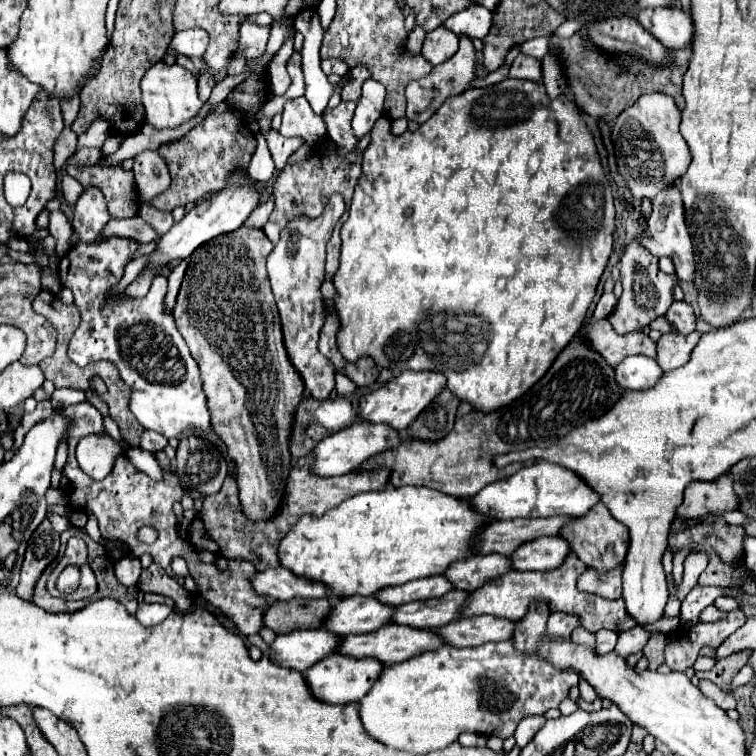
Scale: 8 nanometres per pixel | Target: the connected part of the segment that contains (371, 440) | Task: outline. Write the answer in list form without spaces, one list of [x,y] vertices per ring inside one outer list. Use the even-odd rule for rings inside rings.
[[[358,421],[358,423],[334,433],[334,435],[322,439],[314,447],[314,455],[316,455],[316,461],[312,463],[314,473],[318,473],[322,477],[350,473],[352,469],[362,465],[362,461],[366,461],[378,453],[384,453],[386,449],[394,449],[394,445],[398,445],[398,441],[402,441],[400,433],[394,433],[394,429],[390,429],[388,425],[374,425],[368,421]]]

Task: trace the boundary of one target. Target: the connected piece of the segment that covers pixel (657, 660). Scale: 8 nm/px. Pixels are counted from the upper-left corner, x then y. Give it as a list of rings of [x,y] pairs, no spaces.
[[[660,633],[660,637],[652,637],[652,641],[648,641],[648,645],[644,647],[644,657],[650,661],[650,669],[656,671],[662,663],[664,663],[664,637]]]

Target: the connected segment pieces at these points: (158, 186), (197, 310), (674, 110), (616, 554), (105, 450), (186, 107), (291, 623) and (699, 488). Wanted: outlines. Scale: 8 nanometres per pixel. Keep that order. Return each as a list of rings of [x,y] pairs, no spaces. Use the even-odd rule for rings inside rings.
[[[142,151],[134,157],[134,175],[144,203],[160,195],[170,185],[170,173],[158,151]]]
[[[242,225],[234,233],[226,233],[200,245],[190,255],[190,265],[186,269],[182,289],[178,293],[174,321],[184,337],[192,357],[196,359],[204,383],[204,393],[208,401],[208,411],[212,417],[212,427],[216,435],[224,441],[228,457],[236,465],[236,481],[240,489],[242,513],[248,521],[270,521],[278,515],[286,477],[292,469],[290,465],[290,435],[294,413],[302,401],[304,383],[300,373],[288,359],[284,349],[284,335],[280,329],[280,317],[270,291],[266,275],[266,257],[272,251],[272,243],[262,233],[260,227]]]
[[[646,93],[646,95],[638,97],[638,101],[630,109],[624,109],[622,117],[618,117],[616,123],[612,125],[612,143],[616,149],[618,171],[626,179],[626,185],[628,185],[632,197],[654,199],[660,189],[674,183],[688,169],[690,151],[688,151],[684,137],[680,135],[680,129],[678,129],[680,115],[682,115],[682,111],[674,105],[672,97],[666,97],[666,93]]]
[[[596,505],[594,509],[590,509],[586,515],[578,517],[574,523],[566,525],[560,533],[560,537],[564,537],[572,551],[592,569],[598,569],[600,573],[608,573],[616,567],[620,567],[626,559],[628,553],[628,543],[630,543],[630,531],[626,529],[626,525],[622,525],[620,521],[616,521],[612,517],[612,513],[606,509],[606,505]]]
[[[108,433],[104,435],[88,435],[82,437],[76,447],[76,459],[84,473],[92,479],[104,479],[112,473],[114,461],[124,455],[124,447],[120,441],[112,439]]]
[[[160,61],[152,65],[142,77],[142,105],[146,111],[146,121],[150,125],[154,125],[156,129],[174,129],[198,115],[204,103],[198,99],[198,81],[188,69],[176,63],[168,65]]]
[[[296,597],[292,601],[276,601],[264,613],[264,625],[278,635],[292,633],[296,629],[320,627],[326,621],[330,609],[332,601],[328,599]]]
[[[724,473],[714,481],[694,481],[684,491],[684,503],[678,507],[678,517],[706,517],[708,513],[738,511],[734,497],[734,479]]]

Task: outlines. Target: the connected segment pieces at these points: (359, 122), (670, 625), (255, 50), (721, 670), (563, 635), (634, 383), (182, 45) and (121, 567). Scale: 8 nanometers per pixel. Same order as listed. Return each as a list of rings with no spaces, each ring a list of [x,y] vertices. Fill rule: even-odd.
[[[370,79],[362,85],[362,97],[357,102],[354,116],[351,122],[356,139],[362,139],[374,126],[374,123],[382,115],[382,103],[384,103],[384,85]]]
[[[680,615],[678,617],[662,617],[658,621],[645,625],[644,629],[647,631],[661,631],[664,633],[671,633],[679,627],[680,624]]]
[[[244,23],[238,33],[238,45],[232,57],[244,57],[244,59],[260,59],[266,53],[268,37],[270,37],[270,25],[262,27],[256,23]]]
[[[740,651],[740,653],[734,653],[726,659],[720,659],[712,671],[706,671],[702,673],[702,677],[708,677],[712,683],[716,683],[722,691],[730,691],[730,681],[732,677],[746,665],[750,657],[750,651]]]
[[[550,613],[548,625],[546,625],[546,635],[552,639],[570,639],[570,635],[576,627],[580,627],[578,617],[566,615],[566,613]]]
[[[642,355],[626,357],[620,365],[616,365],[618,385],[622,389],[632,389],[632,391],[654,387],[660,381],[662,373],[664,371],[656,363],[656,359],[642,357]]]
[[[192,27],[186,31],[176,31],[176,35],[170,41],[170,47],[186,57],[202,57],[202,53],[206,53],[208,43],[210,37],[206,37],[206,31]]]
[[[126,555],[126,557],[122,557],[122,559],[116,563],[116,577],[118,577],[120,583],[124,583],[124,585],[128,585],[128,587],[138,583],[140,573],[142,573],[140,561],[138,561],[138,557],[134,557],[134,555]]]

